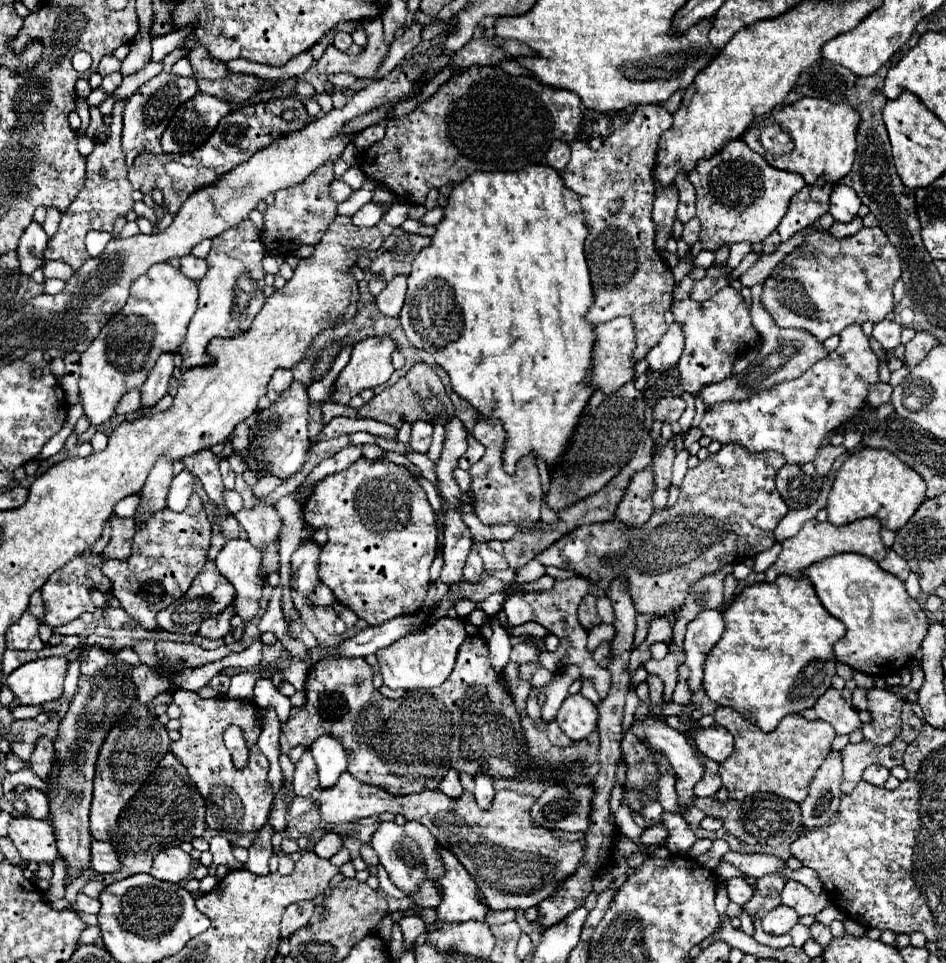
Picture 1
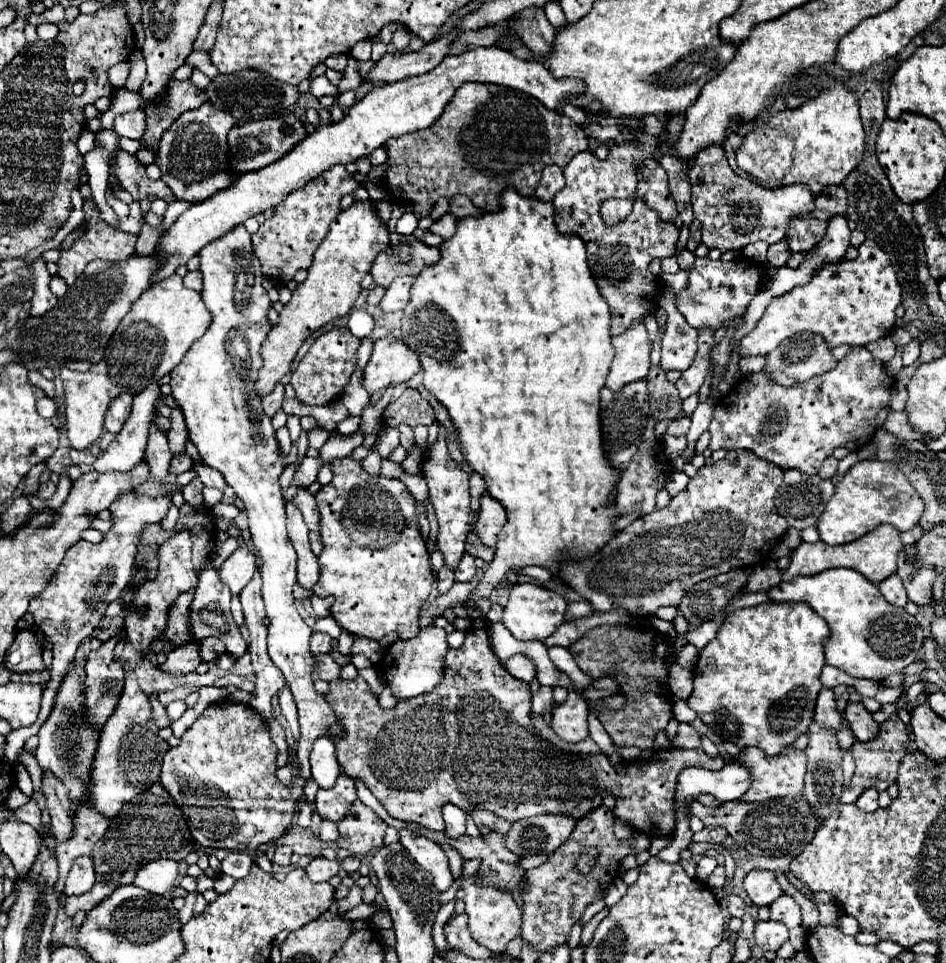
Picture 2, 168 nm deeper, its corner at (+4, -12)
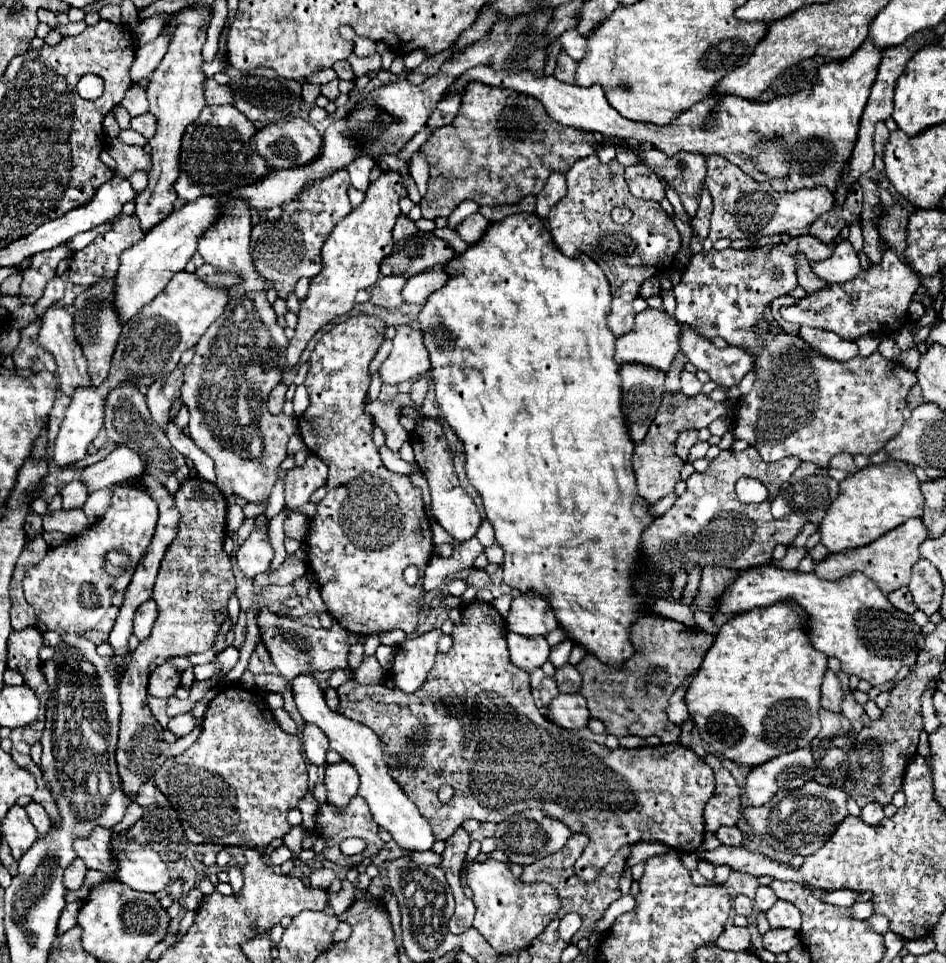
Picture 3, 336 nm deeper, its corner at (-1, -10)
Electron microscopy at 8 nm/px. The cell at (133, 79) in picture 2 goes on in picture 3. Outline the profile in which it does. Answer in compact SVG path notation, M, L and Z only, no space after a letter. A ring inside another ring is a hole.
M133 84L133 86L125 92L125 98L121 100L121 106L125 106L125 110L127 110L131 116L145 114L145 112L149 110L147 98L145 98L145 88L139 86L139 84Z

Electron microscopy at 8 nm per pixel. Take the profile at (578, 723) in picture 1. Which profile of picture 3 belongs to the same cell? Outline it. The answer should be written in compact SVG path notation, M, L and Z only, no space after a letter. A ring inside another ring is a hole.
M559 694L547 706L547 718L561 728L581 730L589 722L587 700L581 694Z

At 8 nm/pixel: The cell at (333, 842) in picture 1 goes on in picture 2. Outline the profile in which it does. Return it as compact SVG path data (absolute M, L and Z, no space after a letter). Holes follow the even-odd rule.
M316 858L306 866L306 874L314 882L326 882L332 876L336 876L340 870L338 860L326 860L326 858Z

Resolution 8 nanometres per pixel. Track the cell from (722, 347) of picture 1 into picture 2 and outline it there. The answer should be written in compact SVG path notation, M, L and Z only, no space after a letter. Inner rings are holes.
M700 330L698 336L698 354L692 362L692 366L688 370L682 372L680 380L676 382L676 388L680 392L680 398L688 398L692 394L696 394L706 378L708 366L710 366L710 344L712 344L712 330Z

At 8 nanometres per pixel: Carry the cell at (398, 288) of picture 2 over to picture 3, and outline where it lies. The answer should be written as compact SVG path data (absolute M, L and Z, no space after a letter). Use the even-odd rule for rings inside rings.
M443 266L411 276L401 290L403 302L423 304L427 300L427 296L437 290L437 286L443 286L445 280L447 280L447 274L443 274Z

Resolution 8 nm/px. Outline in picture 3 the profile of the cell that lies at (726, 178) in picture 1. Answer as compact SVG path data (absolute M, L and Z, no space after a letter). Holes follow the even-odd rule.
M717 154L707 156L707 176L705 176L703 188L707 188L711 198L713 198L711 232L709 232L709 240L713 240L713 242L719 238L737 240L737 238L763 238L763 236L777 236L777 234L797 234L803 228L811 226L821 214L831 210L835 204L835 198L831 196L831 192L825 186L817 186L811 190L803 188L797 192L777 192L777 190L773 190L773 186L769 182L755 182L739 166L731 164L729 160L725 160L723 156L717 156Z

